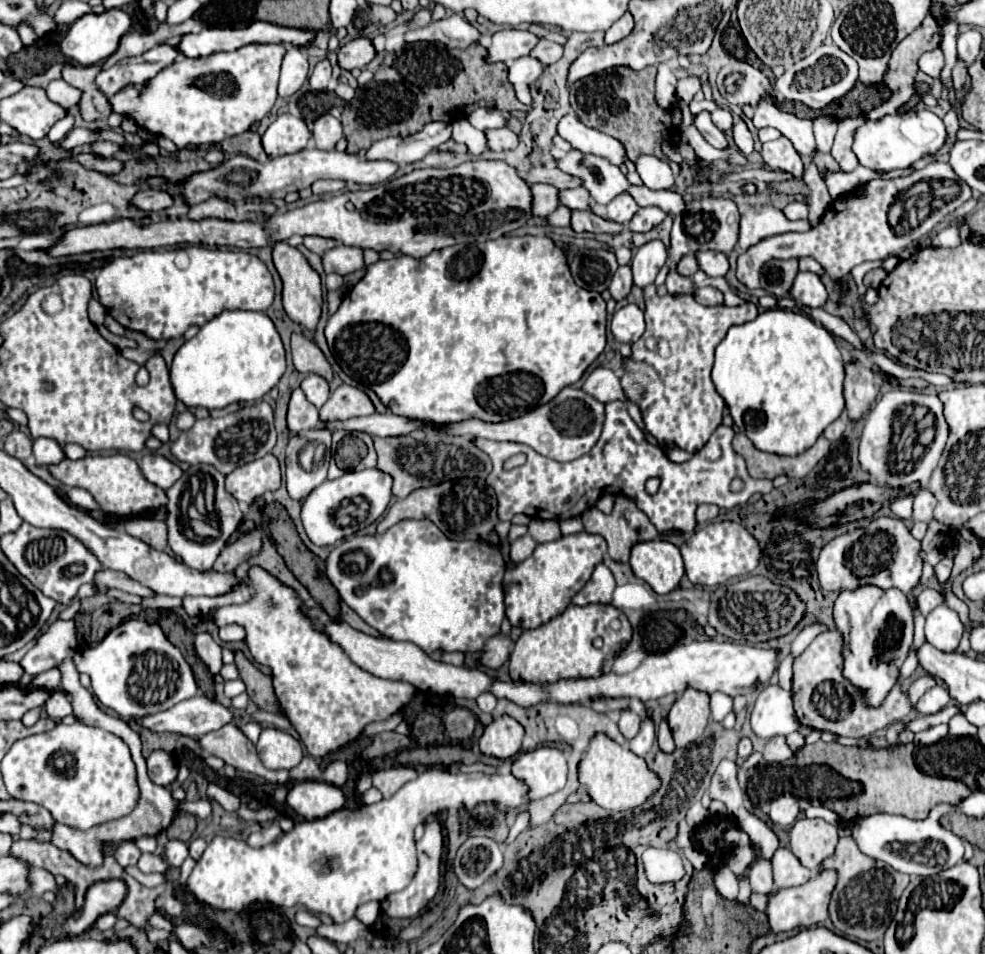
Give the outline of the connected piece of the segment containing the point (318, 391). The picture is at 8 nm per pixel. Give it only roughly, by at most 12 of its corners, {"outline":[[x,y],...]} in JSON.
{"outline":[[319,375],[301,381],[305,397],[321,409],[329,397],[329,383]]}

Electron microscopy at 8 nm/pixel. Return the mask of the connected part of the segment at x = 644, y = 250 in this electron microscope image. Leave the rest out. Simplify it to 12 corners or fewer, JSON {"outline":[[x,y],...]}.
{"outline":[[649,241],[633,255],[637,287],[655,281],[667,261],[661,241]]}

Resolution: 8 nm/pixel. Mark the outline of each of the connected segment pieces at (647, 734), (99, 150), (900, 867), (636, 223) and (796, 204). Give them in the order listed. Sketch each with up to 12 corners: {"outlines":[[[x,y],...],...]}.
{"outlines":[[[643,719],[629,749],[643,757],[655,743],[655,723]],[[95,141],[93,153],[113,157],[119,151],[115,143]],[[875,813],[853,839],[907,875],[937,875],[963,841],[937,817]],[[641,207],[629,221],[635,233],[651,231],[665,213],[659,207]],[[789,203],[783,213],[789,219],[807,219],[807,203]]]}

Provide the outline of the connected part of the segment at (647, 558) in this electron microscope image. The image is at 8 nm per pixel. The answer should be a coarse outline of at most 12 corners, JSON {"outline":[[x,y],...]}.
{"outline":[[667,539],[633,545],[633,573],[659,595],[685,573],[679,547]]}

